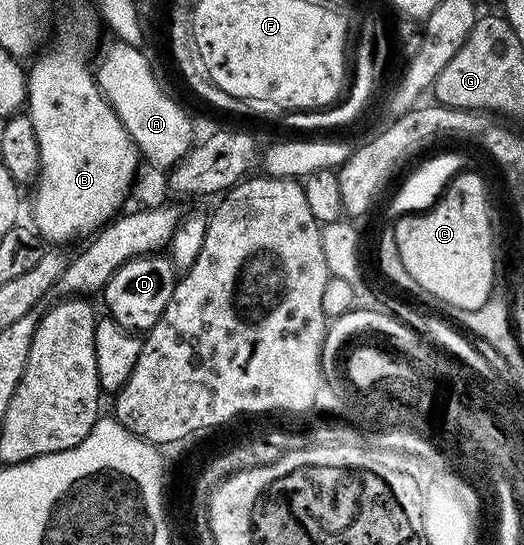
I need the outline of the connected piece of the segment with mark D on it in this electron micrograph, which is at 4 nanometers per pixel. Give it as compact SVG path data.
M165 253L140 255L127 261L107 281L103 298L108 318L122 323L128 331L147 333L163 317L163 309L167 309L167 301L171 301L171 293L175 293L175 285L179 272L173 266L172 258Z

